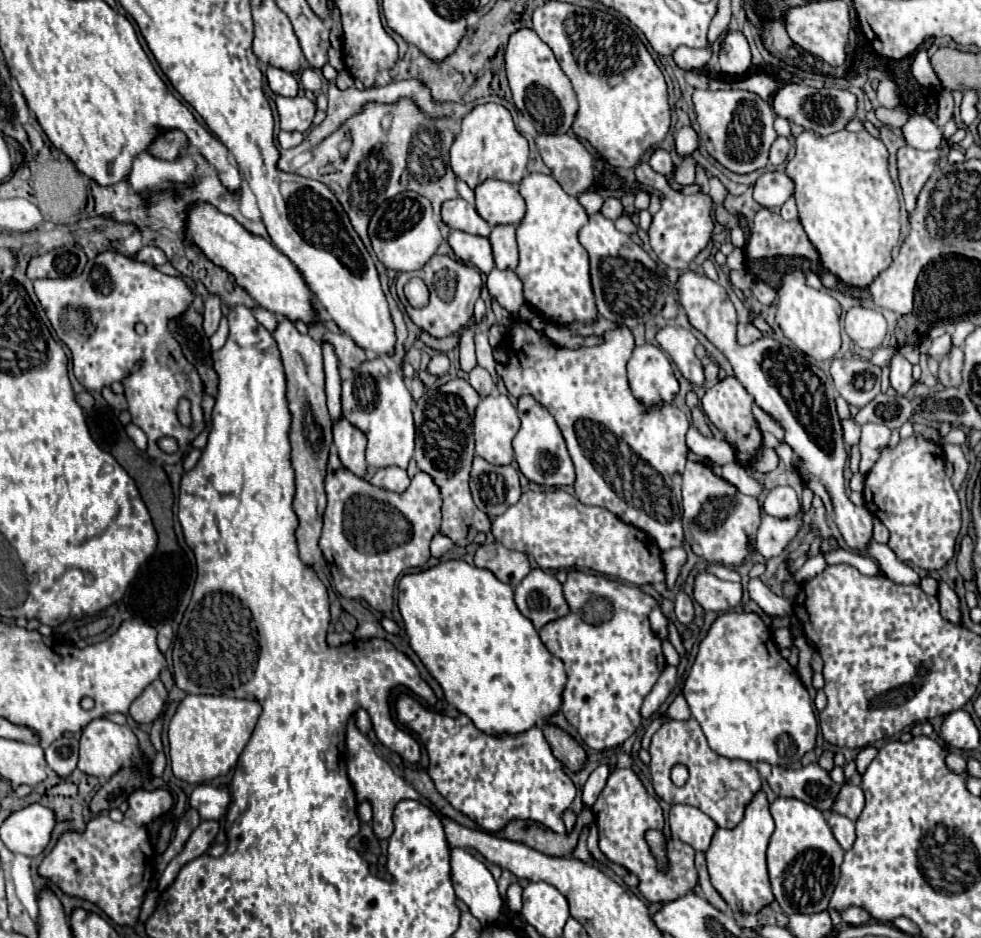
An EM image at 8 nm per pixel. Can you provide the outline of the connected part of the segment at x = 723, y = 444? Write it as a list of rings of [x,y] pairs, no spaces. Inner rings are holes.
[[[690,425],[690,429],[688,429],[686,443],[688,443],[688,449],[692,453],[710,459],[716,465],[726,465],[734,457],[734,449],[732,449],[732,445],[728,441],[724,441],[724,439],[708,439],[694,425]]]

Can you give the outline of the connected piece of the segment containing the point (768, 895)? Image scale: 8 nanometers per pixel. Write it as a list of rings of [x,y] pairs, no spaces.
[[[760,791],[752,803],[746,807],[746,815],[736,829],[718,829],[710,849],[706,851],[706,865],[714,889],[730,905],[732,911],[758,913],[762,907],[774,901],[774,893],[766,869],[766,847],[774,831],[774,821],[768,811],[768,801],[764,791]]]

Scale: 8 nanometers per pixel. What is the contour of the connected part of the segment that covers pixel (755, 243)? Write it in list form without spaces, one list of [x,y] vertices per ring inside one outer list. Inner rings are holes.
[[[760,209],[754,219],[754,227],[746,245],[750,259],[762,257],[806,257],[818,261],[818,253],[806,237],[800,221],[784,221],[780,213],[770,209]]]

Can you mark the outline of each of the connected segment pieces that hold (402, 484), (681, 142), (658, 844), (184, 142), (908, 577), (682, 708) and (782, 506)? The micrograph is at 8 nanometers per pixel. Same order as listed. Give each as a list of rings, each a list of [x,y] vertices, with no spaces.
[[[386,467],[386,469],[378,469],[374,473],[374,477],[370,479],[370,483],[374,487],[380,487],[384,491],[396,491],[396,493],[402,493],[408,489],[408,475],[404,469],[400,467]]]
[[[682,127],[676,133],[676,145],[674,145],[676,153],[680,157],[690,157],[696,149],[698,149],[698,133],[692,127]]]
[[[648,831],[648,833],[646,833],[646,839],[648,839],[648,843],[650,843],[652,853],[654,853],[656,859],[658,859],[658,865],[664,867],[664,865],[666,865],[666,849],[664,849],[664,837],[662,837],[662,833],[660,833],[660,831]]]
[[[168,131],[168,133],[160,135],[160,139],[156,139],[150,153],[158,159],[172,161],[180,155],[182,149],[188,149],[188,137],[182,131]]]
[[[870,541],[868,547],[866,547],[866,553],[878,561],[882,573],[888,579],[892,579],[894,583],[904,583],[904,585],[908,585],[908,583],[920,583],[918,573],[912,567],[904,565],[902,561],[898,561],[896,555],[894,555],[894,551],[888,545],[880,545],[876,541]]]
[[[678,695],[672,703],[670,703],[670,707],[666,709],[666,717],[668,719],[690,719],[692,715],[690,715],[690,707],[688,707],[688,703],[686,703],[686,699],[682,697],[682,695]]]
[[[776,487],[768,493],[762,507],[764,507],[764,513],[768,513],[768,515],[790,517],[800,511],[800,501],[792,487]]]

